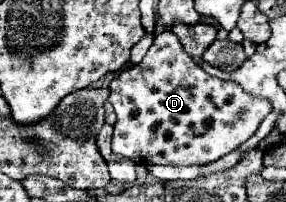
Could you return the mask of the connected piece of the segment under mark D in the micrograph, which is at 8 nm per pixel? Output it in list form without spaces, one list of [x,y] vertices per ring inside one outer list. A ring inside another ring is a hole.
[[[164,30],[164,32],[156,34],[156,36],[154,36],[154,44],[150,46],[150,50],[148,50],[148,54],[144,56],[144,60],[142,60],[140,64],[132,66],[130,70],[124,70],[118,78],[114,78],[112,84],[110,84],[110,90],[112,90],[112,92],[110,92],[108,102],[114,106],[116,116],[118,116],[118,120],[116,120],[116,124],[114,124],[112,150],[114,150],[116,154],[120,154],[120,156],[124,156],[124,158],[128,158],[128,160],[132,160],[132,162],[136,162],[136,164],[170,164],[170,166],[200,166],[200,164],[210,164],[210,162],[222,158],[224,154],[236,150],[242,142],[246,142],[246,140],[258,130],[262,118],[266,118],[266,114],[270,114],[270,102],[266,102],[266,98],[254,98],[254,96],[246,94],[240,84],[236,84],[236,82],[232,82],[232,80],[220,80],[220,78],[214,78],[214,76],[206,74],[206,72],[200,68],[200,64],[196,64],[196,62],[184,52],[182,44],[180,44],[178,38],[172,34],[172,30]]]

